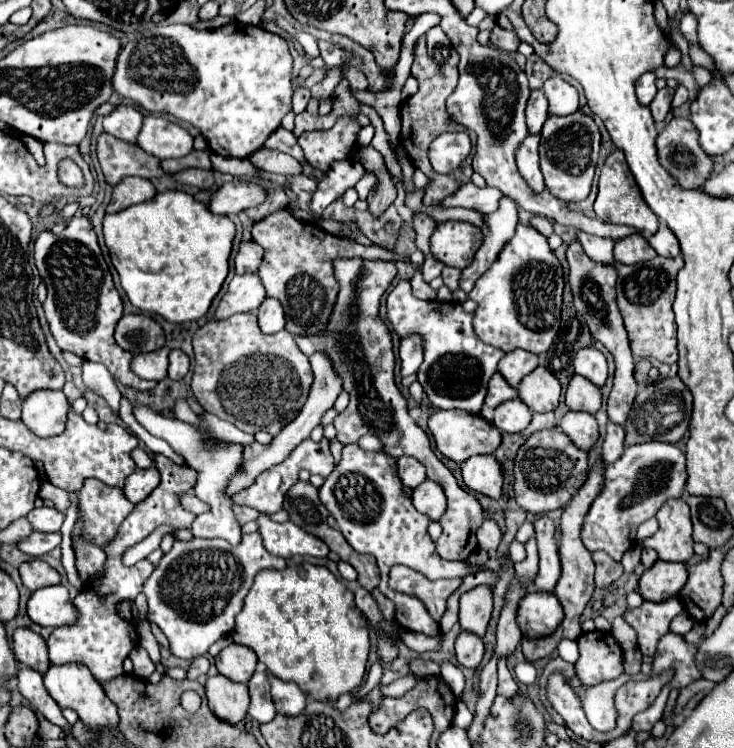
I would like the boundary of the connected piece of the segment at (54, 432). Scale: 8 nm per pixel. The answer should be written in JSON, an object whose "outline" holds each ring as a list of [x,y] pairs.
{"outline":[[[38,390],[22,402],[22,422],[40,438],[58,436],[64,430],[70,406],[60,390]]]}

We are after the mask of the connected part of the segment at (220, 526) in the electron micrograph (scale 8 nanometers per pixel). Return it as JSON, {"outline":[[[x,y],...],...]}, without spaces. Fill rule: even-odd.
{"outline":[[[142,402],[132,404],[132,414],[148,432],[152,432],[152,436],[164,438],[176,450],[176,454],[180,454],[186,460],[186,464],[196,470],[198,480],[194,486],[194,494],[200,500],[204,500],[210,506],[210,510],[196,516],[196,520],[192,522],[190,530],[192,530],[194,538],[224,538],[230,544],[238,544],[242,538],[242,532],[240,532],[240,524],[236,522],[236,516],[232,514],[232,498],[226,494],[226,486],[242,470],[244,446],[214,440],[212,436],[198,430],[196,426],[186,424],[172,416],[164,416],[162,412],[156,412],[154,408],[150,408],[148,404],[142,404]]]}

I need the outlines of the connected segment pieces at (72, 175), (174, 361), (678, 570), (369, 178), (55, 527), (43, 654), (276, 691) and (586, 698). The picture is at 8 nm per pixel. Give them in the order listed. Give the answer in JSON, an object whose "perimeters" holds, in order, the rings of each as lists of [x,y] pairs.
{"perimeters":[[[[72,162],[72,168],[66,170],[66,174],[60,174],[60,182],[66,184],[66,186],[76,186],[76,188],[80,188],[80,186],[84,184],[84,178],[82,178],[80,168]]],[[[182,350],[170,352],[170,366],[168,366],[168,378],[170,380],[182,380],[190,370],[190,360]]],[[[658,560],[652,568],[648,568],[642,574],[638,592],[642,594],[644,600],[664,602],[682,590],[686,576],[688,576],[688,572],[686,572],[684,564]]],[[[366,172],[366,174],[360,178],[360,182],[356,184],[356,190],[358,190],[358,194],[360,194],[362,200],[368,198],[368,194],[370,194],[370,190],[372,190],[374,184],[376,184],[376,174],[368,174],[368,172]]],[[[40,506],[28,512],[28,522],[32,526],[32,530],[36,532],[58,532],[64,520],[64,514],[60,514],[56,508],[48,508],[48,506]]],[[[16,628],[12,640],[14,640],[14,654],[18,662],[34,668],[40,674],[48,670],[50,662],[48,662],[46,640],[40,634],[32,632],[30,628]]],[[[270,676],[270,684],[272,684],[272,700],[276,704],[278,714],[296,716],[300,714],[300,710],[304,710],[306,696],[302,690],[298,690],[294,682],[282,682]]],[[[578,676],[570,680],[572,690],[576,690],[576,696],[582,702],[582,708],[588,714],[592,714],[592,720],[588,716],[588,722],[600,732],[612,730],[616,726],[616,708],[614,708],[614,696],[626,678],[616,678],[600,682],[598,686],[584,686]]]]}

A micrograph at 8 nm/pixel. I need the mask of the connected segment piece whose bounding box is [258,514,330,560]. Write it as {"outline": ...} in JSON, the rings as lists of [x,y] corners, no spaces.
{"outline":[[[266,514],[258,518],[258,524],[260,524],[260,534],[264,538],[264,546],[268,548],[270,554],[274,556],[280,556],[284,560],[292,558],[292,556],[318,556],[318,558],[324,558],[328,556],[328,546],[300,530],[296,524],[292,522],[272,522]]]}

